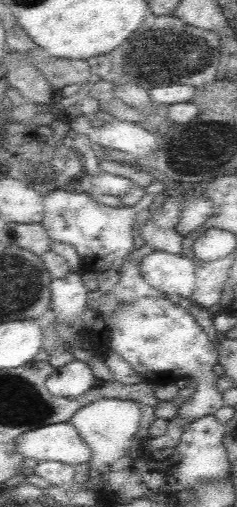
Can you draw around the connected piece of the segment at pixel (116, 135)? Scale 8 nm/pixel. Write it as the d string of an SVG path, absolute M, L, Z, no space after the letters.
M106 117L100 128L92 128L91 124L81 119L70 121L70 129L77 134L86 134L92 143L104 148L122 150L134 154L136 158L146 156L150 150L158 146L159 135L144 130L139 123L128 123Z

